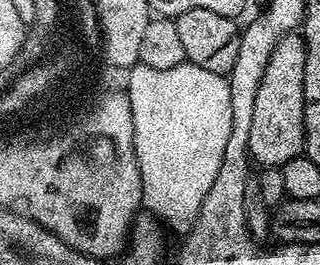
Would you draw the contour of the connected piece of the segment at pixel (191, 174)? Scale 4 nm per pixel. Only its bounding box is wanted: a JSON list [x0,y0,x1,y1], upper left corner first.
[124,63,232,213]

